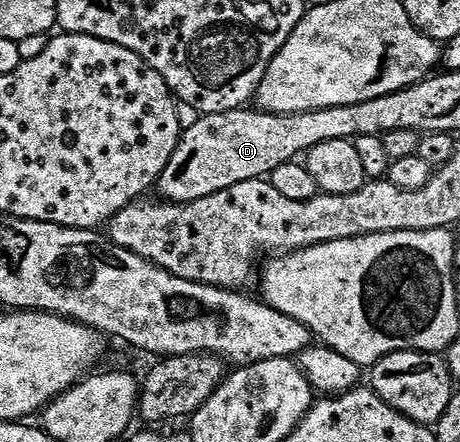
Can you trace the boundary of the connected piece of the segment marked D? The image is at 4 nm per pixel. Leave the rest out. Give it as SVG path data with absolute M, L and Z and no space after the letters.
M390 95L347 107L300 111L296 115L237 109L195 118L195 123L183 130L178 148L158 178L156 191L162 194L163 200L172 203L200 201L229 186L240 185L240 181L251 181L262 173L297 160L324 141L353 140L358 137L354 135L382 135L385 131L398 133L398 121L396 115L388 113L388 101Z

